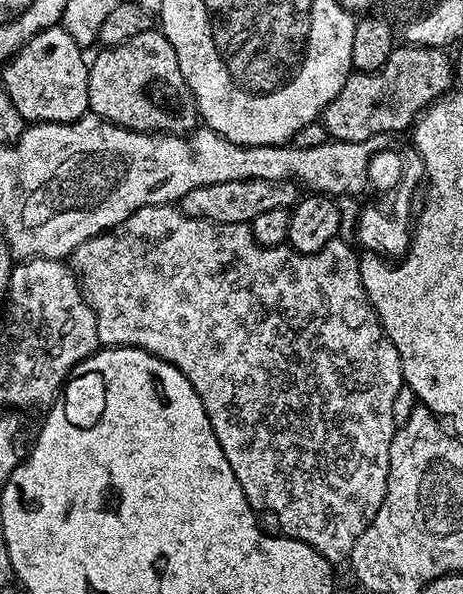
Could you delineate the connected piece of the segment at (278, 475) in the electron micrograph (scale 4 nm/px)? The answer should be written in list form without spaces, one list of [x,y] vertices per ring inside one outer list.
[[[168,204],[166,206],[146,206],[137,212],[133,212],[133,216],[126,218],[114,230],[106,230],[105,233],[99,234],[95,238],[90,238],[85,244],[81,244],[75,249],[73,255],[74,269],[81,279],[81,285],[86,293],[87,300],[91,303],[91,307],[95,313],[97,336],[99,337],[100,343],[107,348],[134,346],[136,350],[144,350],[176,366],[189,380],[189,384],[193,384],[193,388],[197,392],[197,396],[201,400],[205,412],[209,416],[209,424],[213,428],[213,432],[217,436],[217,440],[221,444],[221,448],[225,452],[225,456],[229,460],[229,464],[241,484],[241,488],[247,493],[247,502],[258,511],[271,512],[277,518],[277,522],[283,530],[281,532],[286,537],[295,538],[299,542],[309,544],[319,554],[324,554],[332,564],[339,564],[342,558],[344,561],[345,555],[353,548],[353,544],[359,539],[363,529],[375,518],[375,514],[381,508],[383,498],[387,495],[389,448],[391,447],[391,441],[397,429],[397,418],[395,422],[395,401],[399,398],[399,389],[402,391],[405,386],[401,356],[397,352],[397,348],[393,348],[393,344],[388,340],[387,334],[383,331],[383,325],[379,323],[379,318],[371,306],[371,301],[368,300],[367,294],[363,290],[363,281],[361,280],[361,272],[359,271],[360,255],[358,253],[354,254],[341,241],[334,240],[325,244],[316,254],[299,254],[298,251],[292,249],[287,244],[281,246],[258,246],[254,240],[254,236],[249,232],[249,226],[246,222],[242,222],[241,224],[221,224],[220,222],[211,222],[208,218],[189,218],[179,209],[178,205]]]

